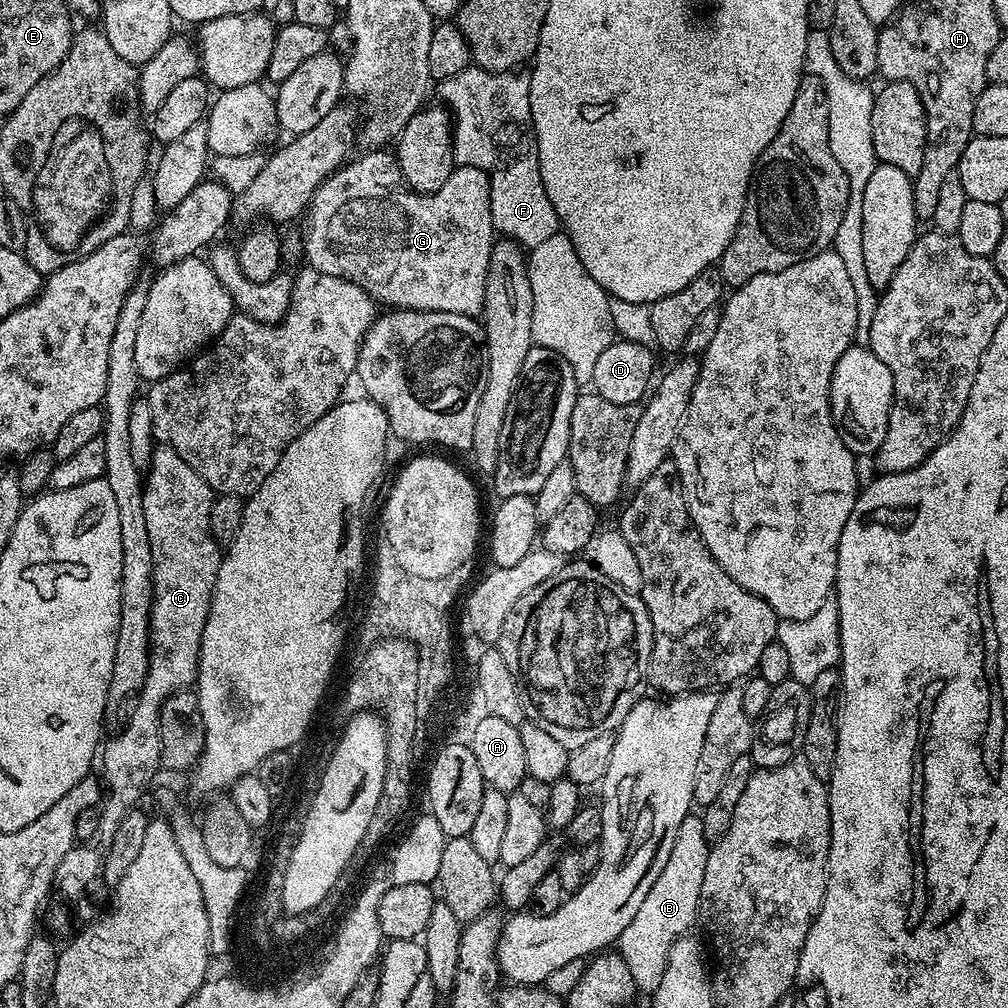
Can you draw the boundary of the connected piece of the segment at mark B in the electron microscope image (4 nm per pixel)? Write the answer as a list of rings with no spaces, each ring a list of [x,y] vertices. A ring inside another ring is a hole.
[[[688,815],[682,826],[678,826],[678,834],[670,850],[670,859],[666,861],[662,874],[658,874],[658,882],[650,886],[650,894],[646,894],[638,914],[634,914],[630,926],[622,930],[618,941],[618,954],[626,962],[641,993],[651,994],[658,990],[662,974],[666,974],[666,962],[670,958],[674,942],[691,929],[688,927],[692,923],[697,923],[702,877],[706,874],[709,847],[710,842],[704,833],[703,815]]]

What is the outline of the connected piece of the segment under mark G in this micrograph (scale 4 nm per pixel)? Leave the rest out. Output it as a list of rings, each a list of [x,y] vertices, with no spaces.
[[[368,150],[365,156],[357,155],[349,159],[344,167],[329,176],[324,184],[312,195],[312,203],[308,205],[306,221],[308,233],[302,236],[302,256],[307,267],[318,270],[322,274],[334,274],[334,278],[346,278],[346,282],[354,282],[354,286],[362,286],[366,294],[370,294],[377,305],[387,306],[392,310],[409,308],[415,312],[449,312],[463,316],[479,317],[484,311],[484,295],[486,294],[486,274],[490,266],[490,254],[494,243],[494,231],[491,224],[491,182],[488,175],[474,166],[457,166],[453,168],[450,178],[437,192],[414,192],[404,181],[402,170],[398,166],[395,155],[388,150]]]

